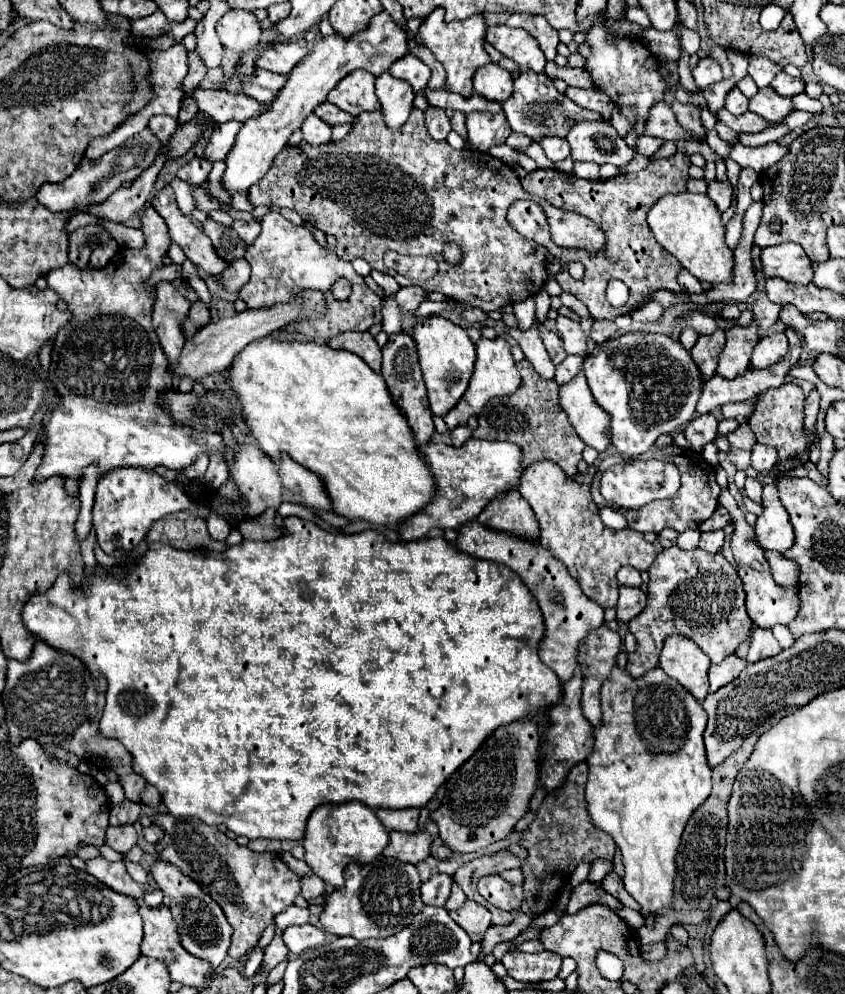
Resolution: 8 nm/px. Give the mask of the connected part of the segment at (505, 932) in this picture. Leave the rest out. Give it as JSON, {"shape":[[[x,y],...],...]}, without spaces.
{"shape":[[[517,916],[517,920],[513,920],[509,926],[491,926],[491,928],[485,932],[485,936],[483,936],[481,956],[491,954],[491,950],[495,948],[495,944],[513,942],[529,924],[531,924],[531,920],[523,920],[521,916]]]}

